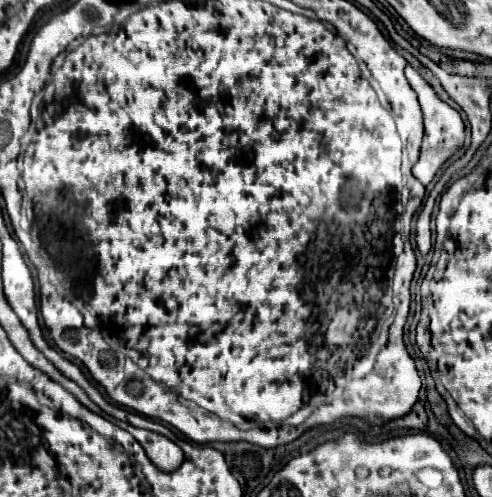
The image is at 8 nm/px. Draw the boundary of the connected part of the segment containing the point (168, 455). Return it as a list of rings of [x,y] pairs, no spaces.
[[[118,420],[118,426],[124,428],[126,432],[130,432],[140,442],[140,446],[146,450],[148,458],[152,460],[152,464],[158,470],[162,470],[162,472],[174,472],[174,470],[180,468],[180,464],[184,460],[184,452],[172,440],[168,440],[166,436],[156,434],[156,432],[134,428],[128,422],[120,422]]]

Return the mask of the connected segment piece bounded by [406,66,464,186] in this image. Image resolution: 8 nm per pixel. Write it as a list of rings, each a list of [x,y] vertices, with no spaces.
[[[406,66],[406,78],[408,78],[412,90],[418,96],[418,102],[420,102],[420,108],[422,108],[422,118],[424,118],[424,134],[426,134],[426,140],[428,140],[428,144],[422,144],[422,148],[420,148],[420,158],[414,164],[412,174],[424,186],[428,186],[432,182],[432,178],[436,176],[436,172],[440,170],[440,166],[462,146],[462,142],[464,142],[464,122],[452,106],[448,106],[446,102],[442,102],[436,96],[432,86],[412,66]]]

